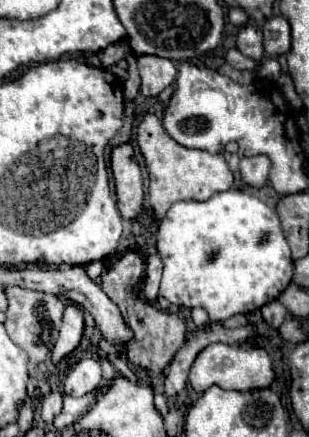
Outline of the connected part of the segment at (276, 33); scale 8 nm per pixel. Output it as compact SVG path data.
M269 17L263 25L263 45L271 57L285 55L291 49L291 27L285 17Z

